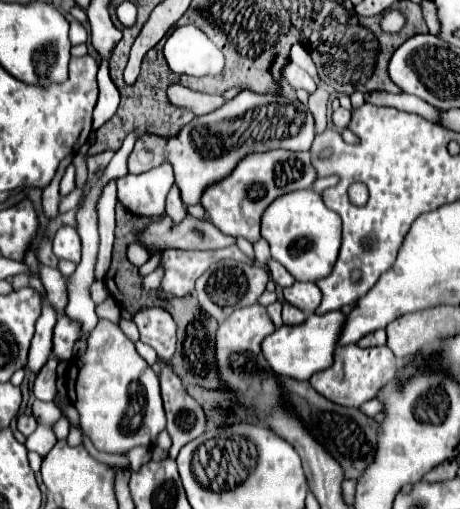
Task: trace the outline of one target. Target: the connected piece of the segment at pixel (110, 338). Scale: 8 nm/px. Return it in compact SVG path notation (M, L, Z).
M100 320L88 334L86 354L70 360L66 390L80 414L82 430L102 452L122 454L134 446L154 446L156 436L166 428L158 376L140 358L120 326L110 320Z

